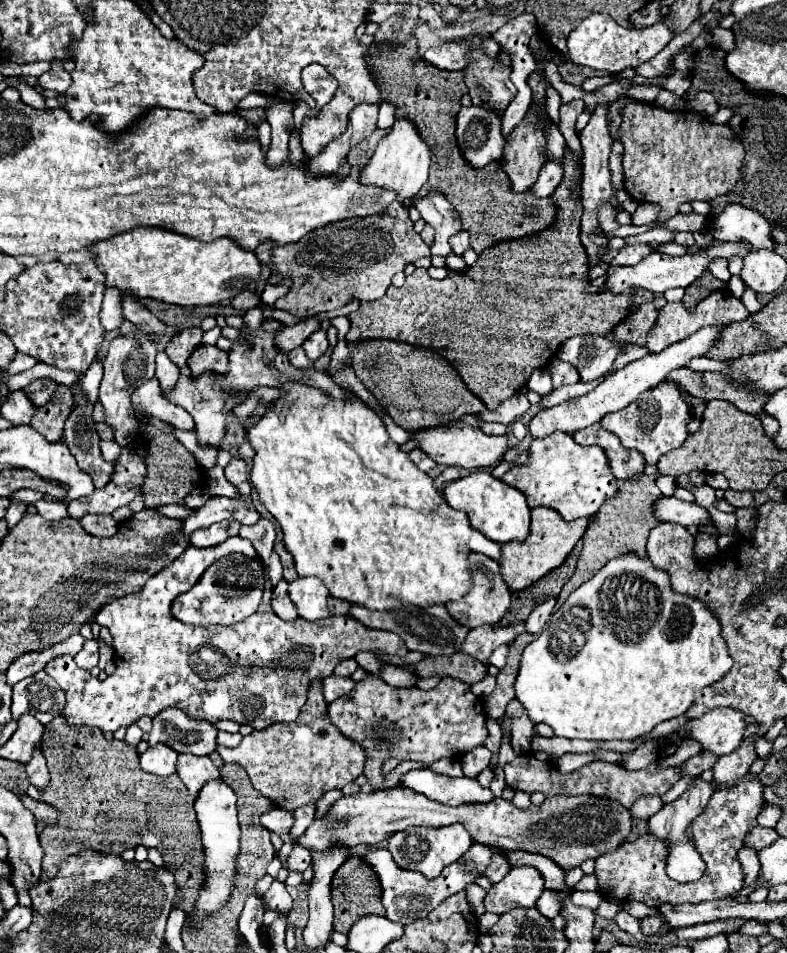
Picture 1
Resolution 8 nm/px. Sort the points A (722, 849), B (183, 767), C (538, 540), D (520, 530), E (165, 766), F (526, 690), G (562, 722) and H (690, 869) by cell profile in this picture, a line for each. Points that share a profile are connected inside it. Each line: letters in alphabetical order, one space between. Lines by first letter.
A
B
C
D
E
F G
H

